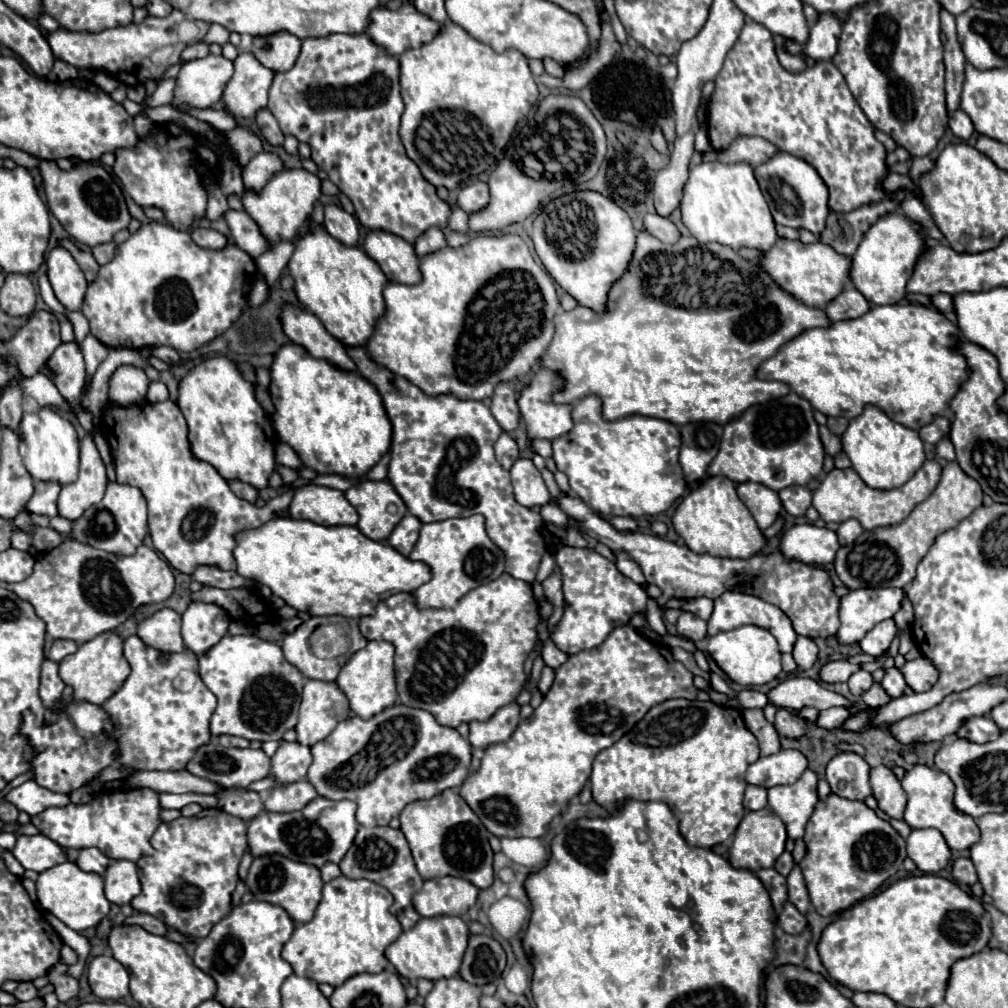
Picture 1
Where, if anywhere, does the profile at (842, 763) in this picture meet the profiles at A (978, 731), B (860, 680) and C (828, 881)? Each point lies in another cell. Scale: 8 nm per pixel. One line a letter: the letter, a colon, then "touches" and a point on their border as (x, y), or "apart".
A: apart
B: apart
C: touches (846, 797)

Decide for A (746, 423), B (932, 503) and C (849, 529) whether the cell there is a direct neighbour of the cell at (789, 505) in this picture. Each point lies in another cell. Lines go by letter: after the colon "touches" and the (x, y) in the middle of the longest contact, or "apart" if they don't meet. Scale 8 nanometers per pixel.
A: touches (791, 486)
B: apart
C: apart

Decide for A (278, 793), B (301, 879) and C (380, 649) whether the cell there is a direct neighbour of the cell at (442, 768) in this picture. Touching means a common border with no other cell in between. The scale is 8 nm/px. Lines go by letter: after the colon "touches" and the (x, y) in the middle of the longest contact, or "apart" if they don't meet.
A: touches (311, 785)
B: apart
C: touches (376, 713)

